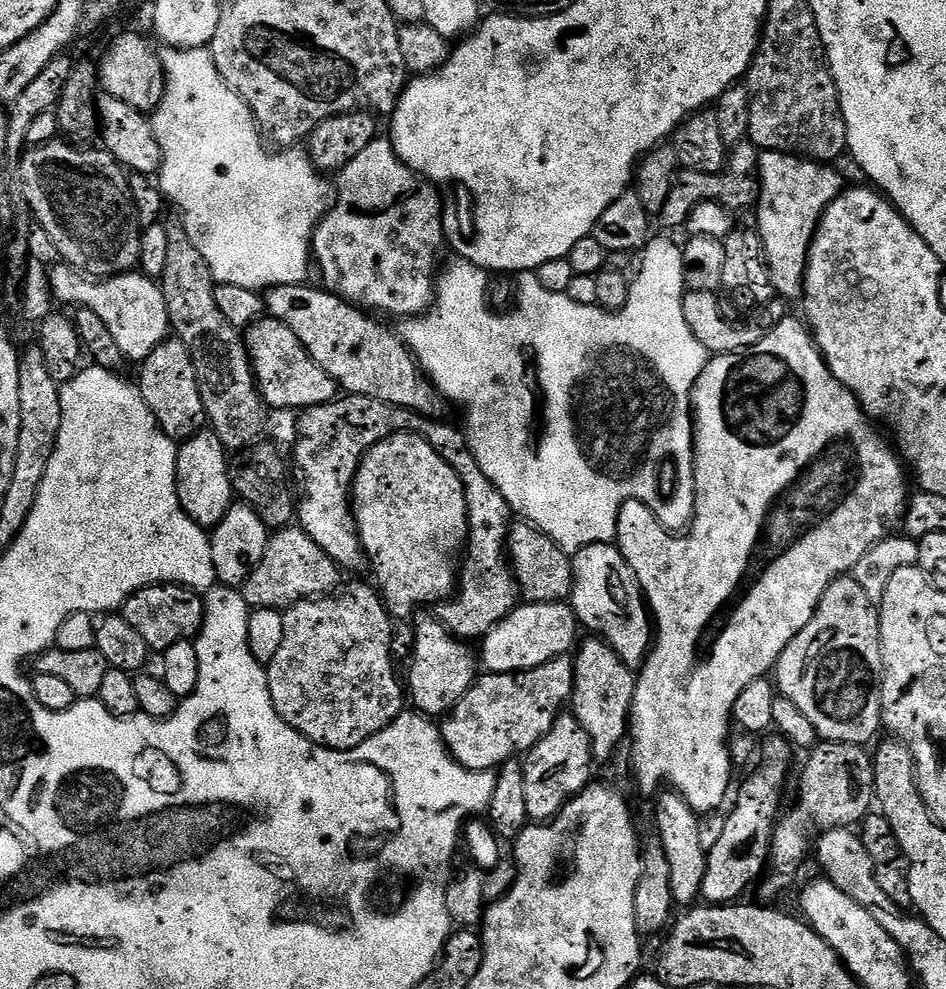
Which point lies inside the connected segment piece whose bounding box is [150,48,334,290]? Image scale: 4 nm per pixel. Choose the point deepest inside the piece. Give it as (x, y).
(251, 212)

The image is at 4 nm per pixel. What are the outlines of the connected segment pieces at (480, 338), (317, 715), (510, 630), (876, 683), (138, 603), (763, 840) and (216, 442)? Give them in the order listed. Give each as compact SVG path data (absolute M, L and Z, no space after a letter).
M660 236L649 239L648 243L642 249L642 256L644 261L639 261L638 270L640 266L640 273L637 274L636 280L631 281L632 289L628 295L626 306L621 312L608 312L605 308L591 304L590 306L582 306L578 302L574 302L564 292L548 291L546 286L541 282L539 275L524 274L519 277L520 285L514 288L514 302L516 298L516 309L513 312L504 312L497 310L490 303L490 279L489 273L485 269L474 266L469 260L461 260L459 258L453 259L453 264L445 263L442 271L439 273L436 281L436 298L432 301L432 307L424 313L423 316L413 316L405 319L401 328L398 328L398 335L403 340L405 346L411 350L412 355L416 357L416 362L420 366L421 372L432 381L432 387L444 397L449 405L457 404L458 407L464 408L464 424L466 435L468 437L468 445L474 454L474 458L478 462L478 466L482 466L482 474L486 474L486 478L490 478L490 482L494 482L494 486L498 486L498 490L502 494L502 498L506 498L506 502L512 507L513 513L517 517L523 518L525 521L531 522L537 528L541 528L549 536L549 538L559 546L563 552L574 554L579 548L585 548L591 544L611 544L616 539L616 523L618 522L618 514L620 507L623 506L626 500L637 500L642 502L645 508L649 508L653 514L656 515L656 520L659 524L663 524L669 530L680 530L691 521L696 511L696 479L694 478L694 450L692 449L692 433L694 431L694 421L692 418L692 391L698 382L698 378L702 374L702 370L710 359L710 353L704 349L702 342L698 342L698 338L694 338L694 334L690 334L690 326L686 326L686 318L682 314L682 302L684 301L684 294L686 285L684 283L684 253L681 245L675 244L672 240L667 240L666 237Z
M368 584L345 587L339 594L315 600L300 600L287 609L282 647L266 666L270 698L280 717L311 744L333 752L349 752L366 742L394 723L406 708L406 688L401 677L400 680L396 677L396 668L392 665L393 617L379 591Z
M521 603L513 608L505 620L495 624L487 636L483 637L483 667L489 672L525 672L534 666L550 662L555 656L569 655L577 643L576 628L578 629L576 613L567 603Z
M845 574L838 577L834 582L830 582L830 586L822 594L822 598L818 602L818 606L814 610L808 625L782 650L780 659L774 665L774 676L775 672L774 684L778 689L779 695L790 698L790 702L794 702L794 706L798 706L798 710L802 710L802 714L806 714L806 718L810 718L810 722L814 722L814 730L821 741L833 740L834 742L846 742L847 744L871 745L870 742L875 738L876 731L881 731L882 728L880 718L880 683L884 673L884 663L882 662L882 646L880 645L880 613L877 605L866 594L866 590L862 590L862 586L858 586L858 582L851 574Z
M151 584L129 598L122 615L138 634L142 634L153 653L163 654L170 646L199 636L204 627L204 596L180 584Z
M744 784L741 786L740 793L736 796L736 805L729 810L728 817L725 818L724 825L721 826L720 833L716 836L716 841L713 844L711 841L710 847L707 849L708 865L706 866L706 876L702 878L700 894L709 905L715 906L739 901L743 897L740 895L752 883L755 885L765 875L766 861L769 859L772 846L772 833L776 831L781 812L780 788L778 785Z
M201 430L177 447L176 480L182 510L186 510L198 527L211 530L218 526L218 522L222 522L222 518L226 518L226 510L230 510L234 502L230 452L216 432Z

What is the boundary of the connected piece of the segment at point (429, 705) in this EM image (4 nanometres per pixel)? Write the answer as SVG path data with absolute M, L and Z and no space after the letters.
M428 616L415 617L416 645L412 648L412 665L408 668L406 688L415 711L429 717L440 718L447 714L466 690L475 682L478 669L478 656L471 652L469 645L458 636L444 629L439 619Z

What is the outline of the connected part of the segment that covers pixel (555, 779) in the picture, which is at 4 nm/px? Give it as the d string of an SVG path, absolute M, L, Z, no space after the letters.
M562 714L550 730L529 750L522 760L526 790L526 814L529 821L547 822L560 813L561 808L577 796L593 779L594 759L591 740L571 714Z

